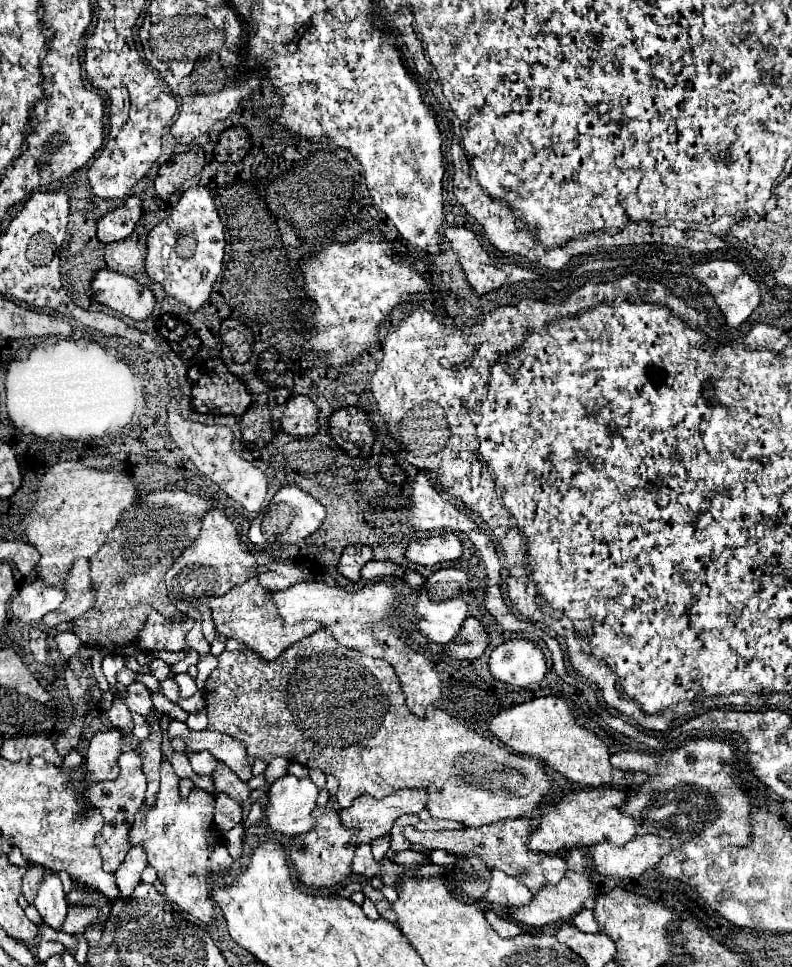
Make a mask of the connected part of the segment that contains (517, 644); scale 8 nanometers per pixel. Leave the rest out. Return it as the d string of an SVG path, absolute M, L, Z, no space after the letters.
M515 638L499 644L491 652L489 670L495 680L513 686L529 686L543 680L547 662L535 642Z

